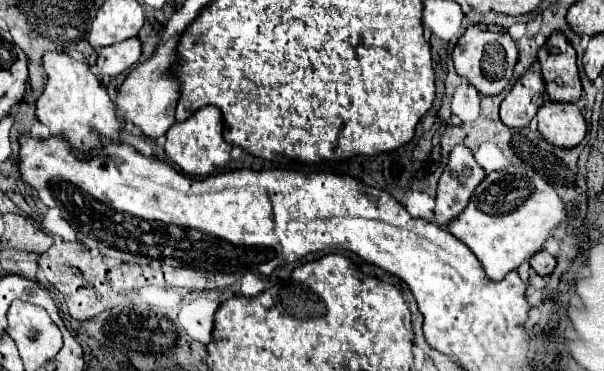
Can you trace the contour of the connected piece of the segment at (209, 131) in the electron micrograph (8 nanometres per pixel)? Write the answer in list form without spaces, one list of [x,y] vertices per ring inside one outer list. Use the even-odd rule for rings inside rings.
[[[213,105],[199,108],[193,116],[189,116],[185,122],[173,124],[167,132],[165,142],[165,154],[167,158],[181,168],[187,176],[211,176],[217,174],[221,168],[225,168],[231,160],[231,144],[227,144],[223,138],[224,120],[221,110]]]

